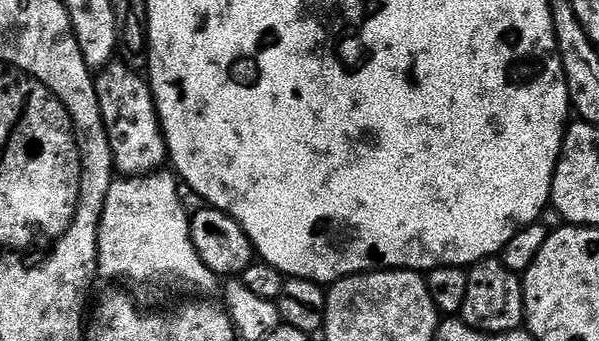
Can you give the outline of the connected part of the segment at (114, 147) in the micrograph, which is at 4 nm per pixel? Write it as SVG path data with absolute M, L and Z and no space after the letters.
M113 62L95 77L96 97L100 113L104 119L104 129L108 131L108 141L112 151L112 163L121 177L147 176L150 172L163 169L169 159L168 144L160 128L160 116L156 113L156 103L152 97L152 88L147 79L136 72L131 72L124 64Z

